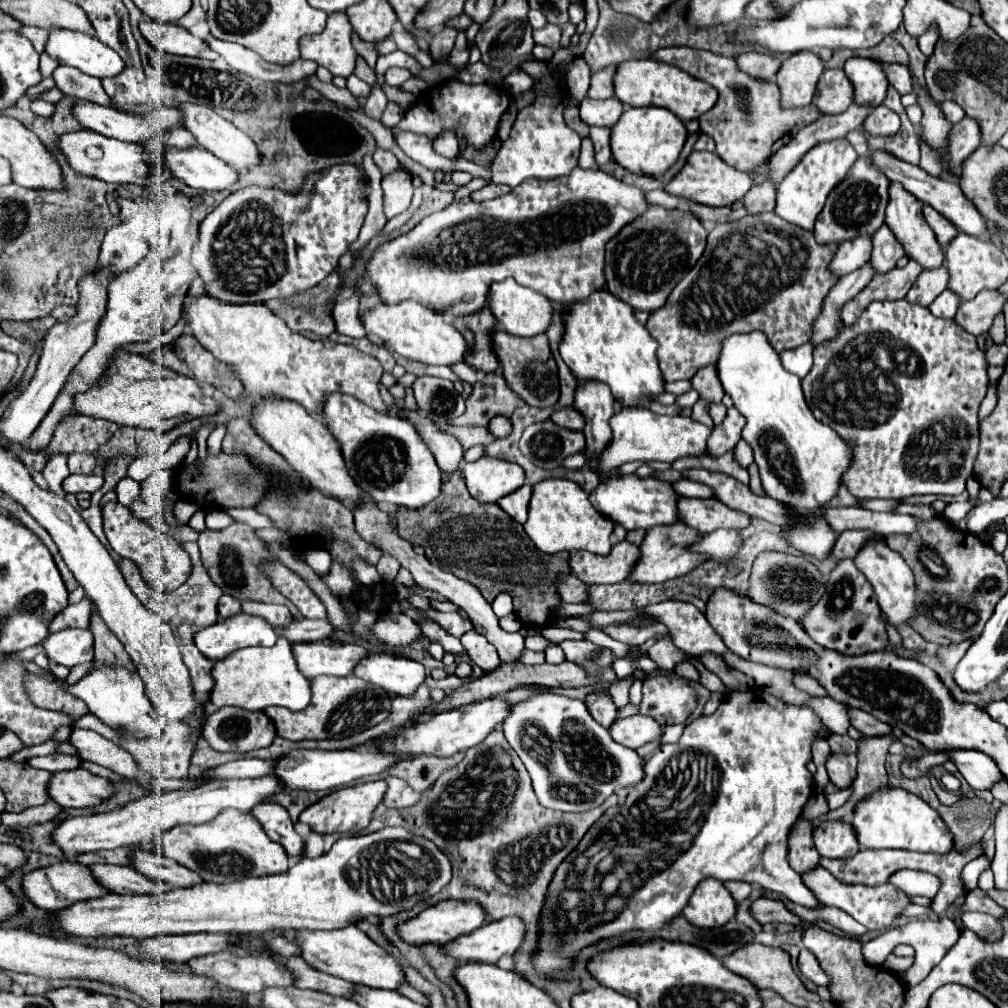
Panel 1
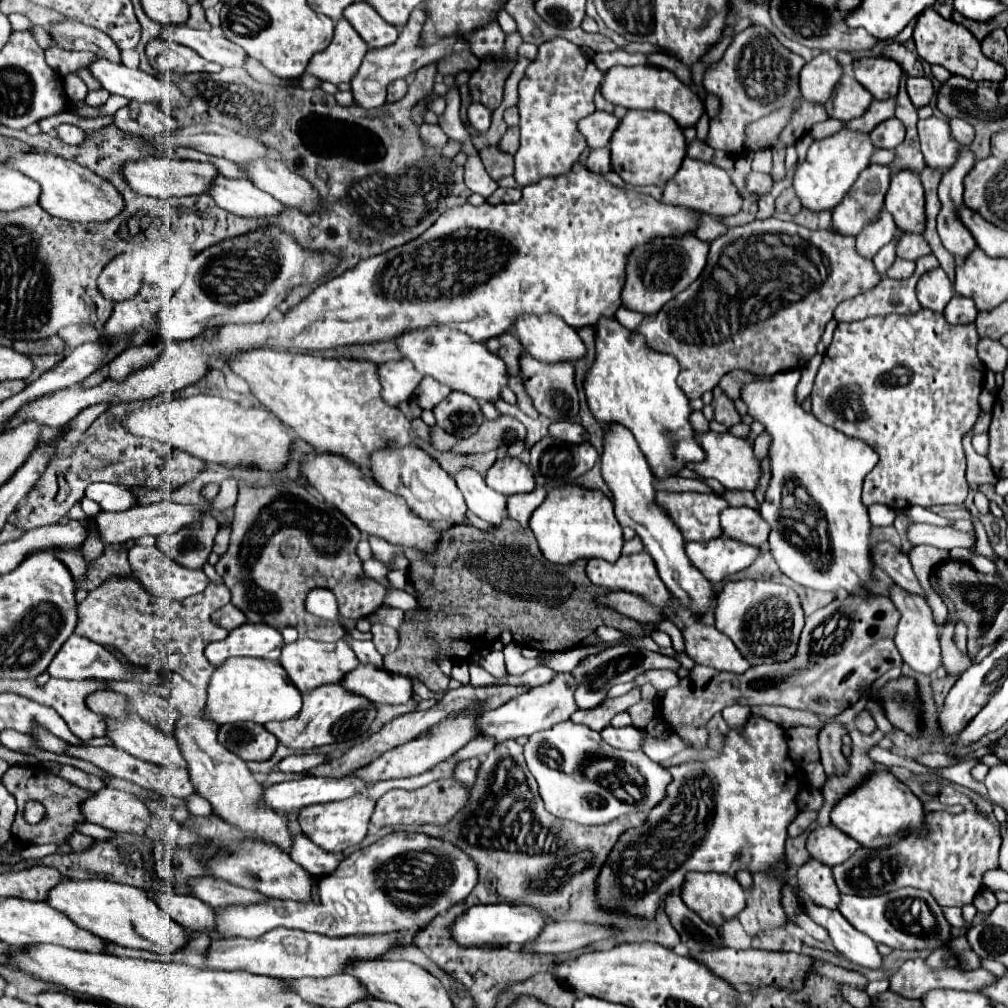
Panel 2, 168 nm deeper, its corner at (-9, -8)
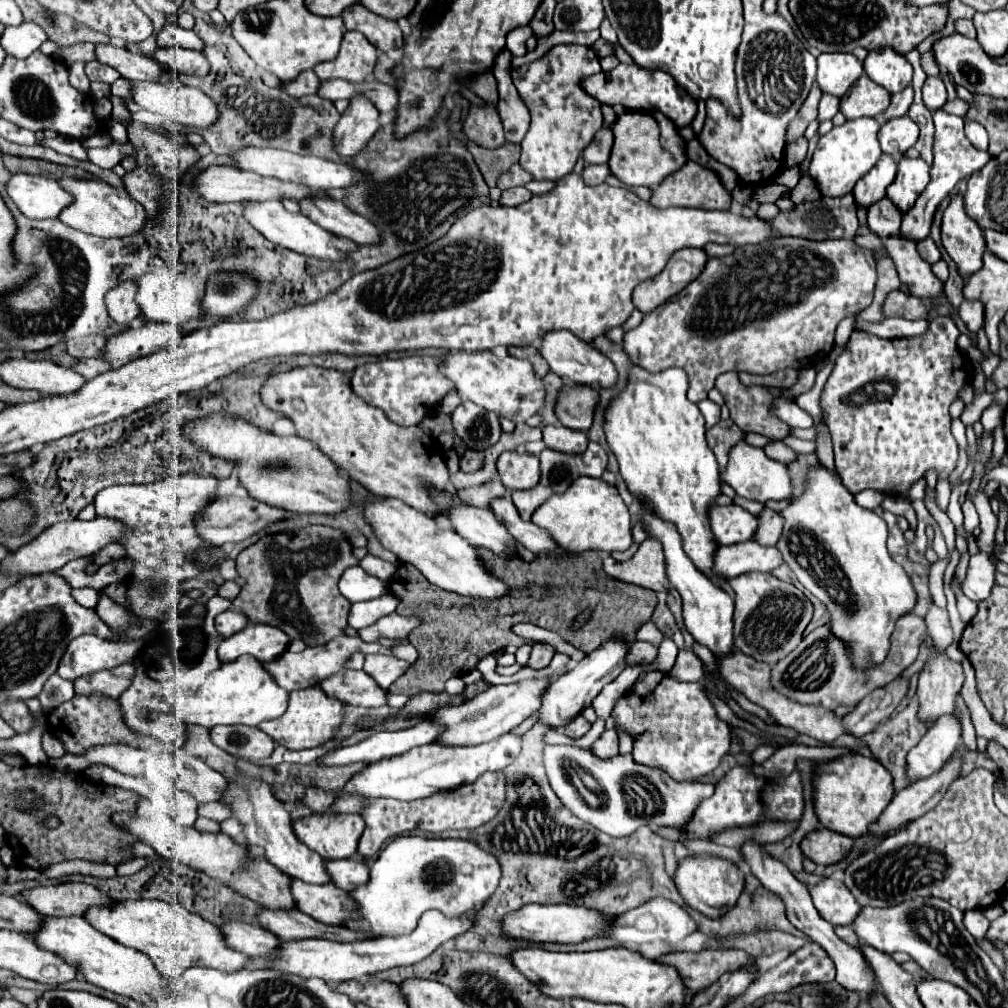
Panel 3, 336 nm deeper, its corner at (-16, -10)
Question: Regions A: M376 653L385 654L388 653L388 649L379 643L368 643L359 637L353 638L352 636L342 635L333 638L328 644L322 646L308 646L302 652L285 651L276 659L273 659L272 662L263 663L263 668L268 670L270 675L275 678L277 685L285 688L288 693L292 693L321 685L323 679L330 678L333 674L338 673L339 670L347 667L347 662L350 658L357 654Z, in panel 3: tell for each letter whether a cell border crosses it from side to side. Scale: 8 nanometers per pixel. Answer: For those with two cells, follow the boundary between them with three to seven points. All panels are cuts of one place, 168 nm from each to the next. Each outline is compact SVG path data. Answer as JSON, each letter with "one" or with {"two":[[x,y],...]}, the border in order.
{"A":"one"}

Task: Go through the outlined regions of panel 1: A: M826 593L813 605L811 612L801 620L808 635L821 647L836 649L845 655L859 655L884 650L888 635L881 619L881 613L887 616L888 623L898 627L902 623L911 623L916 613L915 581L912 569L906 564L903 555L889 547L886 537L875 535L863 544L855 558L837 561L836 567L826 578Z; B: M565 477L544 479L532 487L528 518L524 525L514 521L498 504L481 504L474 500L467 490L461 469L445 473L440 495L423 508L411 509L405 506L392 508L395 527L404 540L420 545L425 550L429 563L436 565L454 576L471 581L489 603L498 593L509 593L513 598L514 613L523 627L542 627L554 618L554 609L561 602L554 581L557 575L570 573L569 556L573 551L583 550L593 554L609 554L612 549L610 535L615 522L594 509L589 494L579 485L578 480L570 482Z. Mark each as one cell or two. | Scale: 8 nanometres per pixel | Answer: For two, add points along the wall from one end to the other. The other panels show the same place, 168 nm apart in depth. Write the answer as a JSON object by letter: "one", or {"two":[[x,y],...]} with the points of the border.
{"A":{"two":[[853,558],[853,563],[871,586],[881,612]]},"B":{"two":[[523,525],[523,530],[529,539],[541,551],[553,553],[566,550],[569,553]]}}

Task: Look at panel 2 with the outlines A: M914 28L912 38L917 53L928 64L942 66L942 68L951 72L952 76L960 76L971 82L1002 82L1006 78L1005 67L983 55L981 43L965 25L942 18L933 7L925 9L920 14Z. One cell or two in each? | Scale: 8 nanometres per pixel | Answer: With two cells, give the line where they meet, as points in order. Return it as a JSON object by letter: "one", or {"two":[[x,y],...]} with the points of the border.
{"A":"one"}

